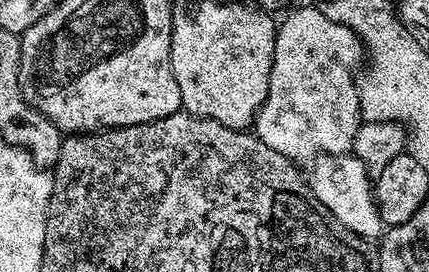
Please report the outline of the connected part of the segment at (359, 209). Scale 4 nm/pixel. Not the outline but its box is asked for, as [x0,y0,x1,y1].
[306,154,384,240]

